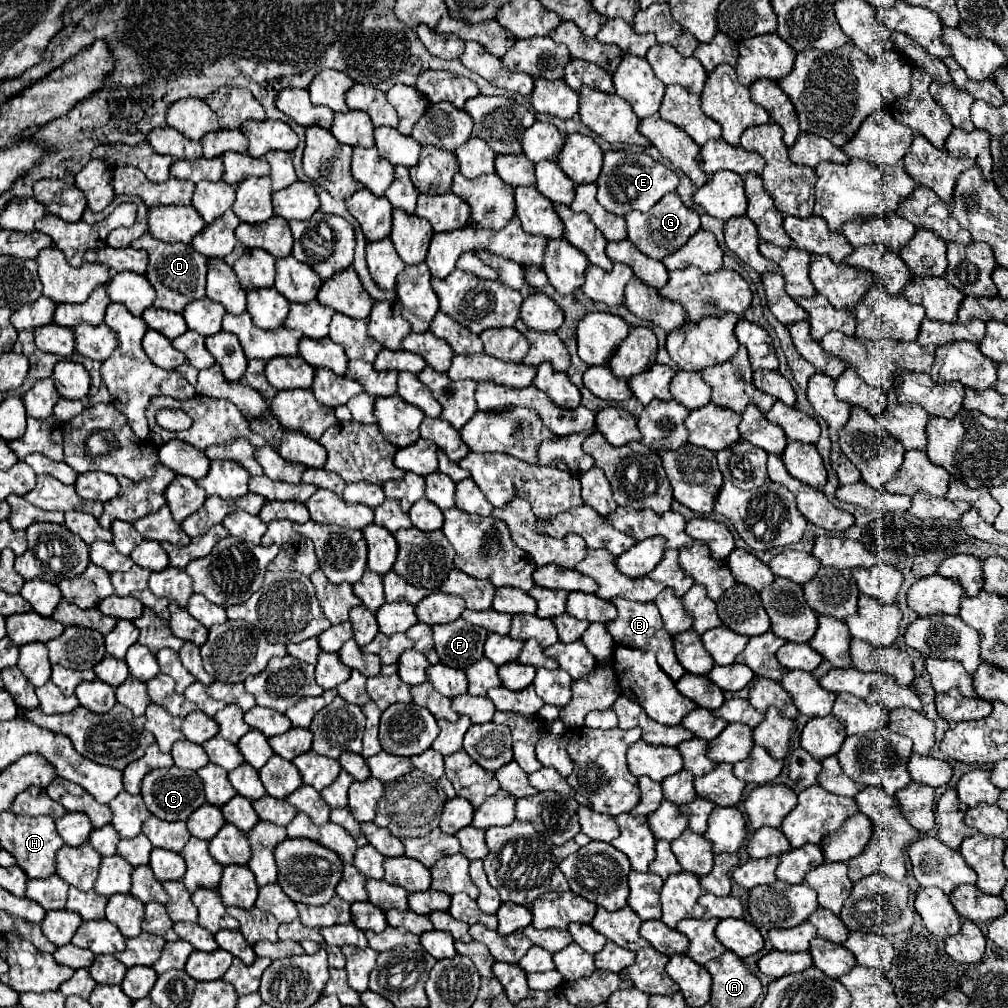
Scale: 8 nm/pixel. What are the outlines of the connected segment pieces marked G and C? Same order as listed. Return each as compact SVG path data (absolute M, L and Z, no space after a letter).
M671 192L667 196L663 196L647 214L639 214L639 212L631 212L625 216L627 220L627 228L629 228L629 240L647 256L663 260L667 254L673 254L675 250L679 250L679 246L683 246L699 228L699 214L695 210L689 210L677 192Z
M177 766L171 768L157 768L151 770L141 784L141 796L145 800L145 806L149 812L161 820L187 820L193 810L197 810L201 804L205 804L203 794L203 780L193 770L183 770Z

